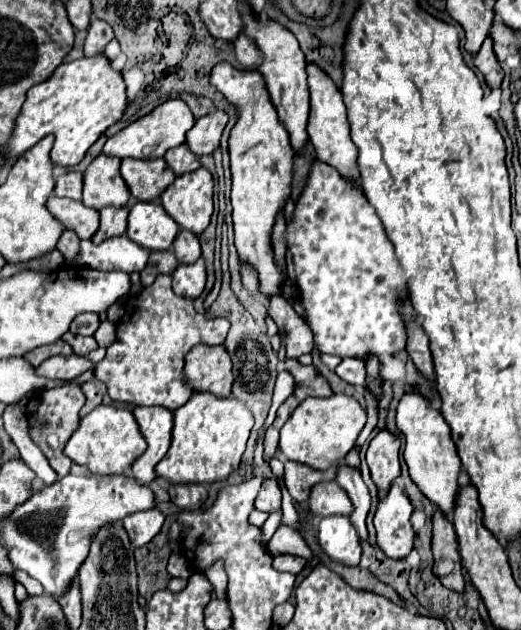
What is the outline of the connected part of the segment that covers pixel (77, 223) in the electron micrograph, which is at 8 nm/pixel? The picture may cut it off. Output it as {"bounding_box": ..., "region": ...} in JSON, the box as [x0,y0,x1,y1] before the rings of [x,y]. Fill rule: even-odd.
{"bounding_box":[47,195,99,239],"region":[[[51,195],[47,209],[57,221],[63,223],[65,229],[75,231],[81,239],[91,239],[99,227],[99,211],[85,207],[81,201]]]}

